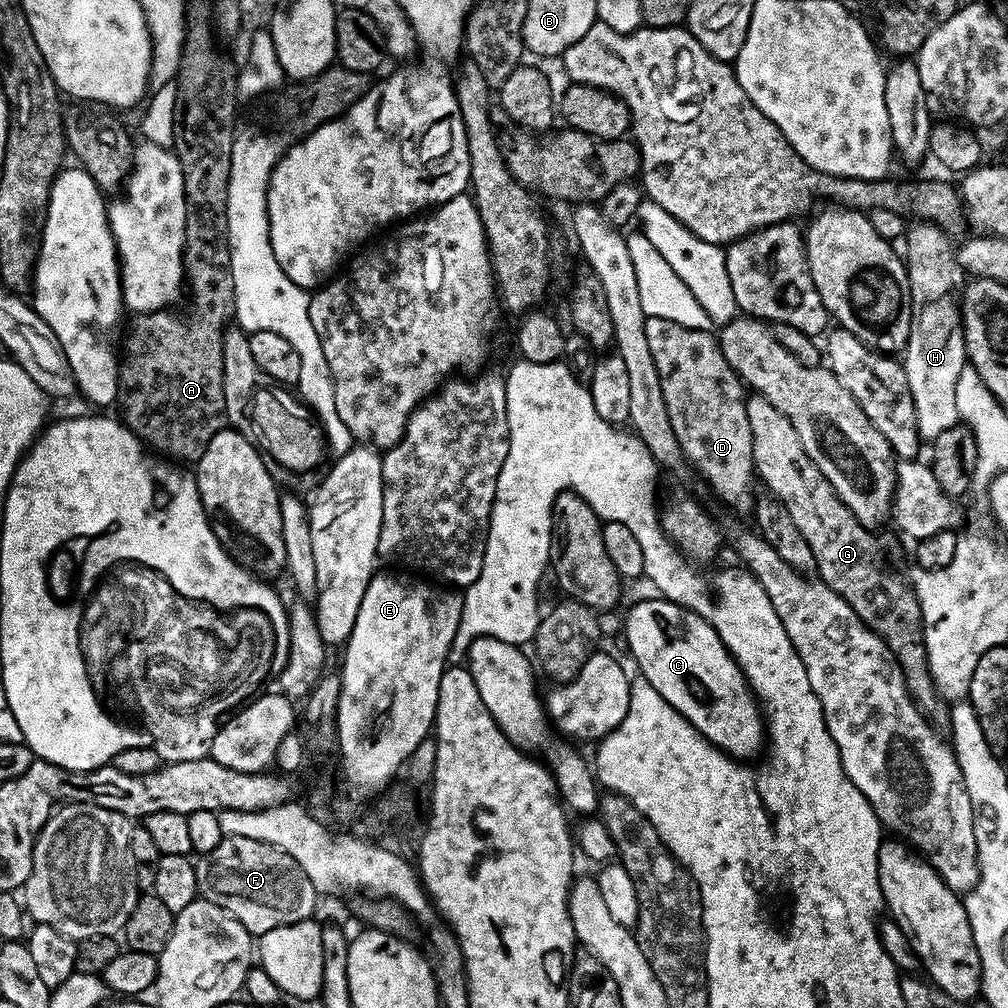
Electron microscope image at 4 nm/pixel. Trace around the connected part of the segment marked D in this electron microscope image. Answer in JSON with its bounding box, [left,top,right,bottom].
[646,316,757,513]

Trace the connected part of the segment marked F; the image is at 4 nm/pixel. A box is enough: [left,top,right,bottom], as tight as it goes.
[195,836,318,938]

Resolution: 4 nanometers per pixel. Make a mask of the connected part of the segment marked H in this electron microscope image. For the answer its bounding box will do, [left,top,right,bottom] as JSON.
[902,222,968,442]

